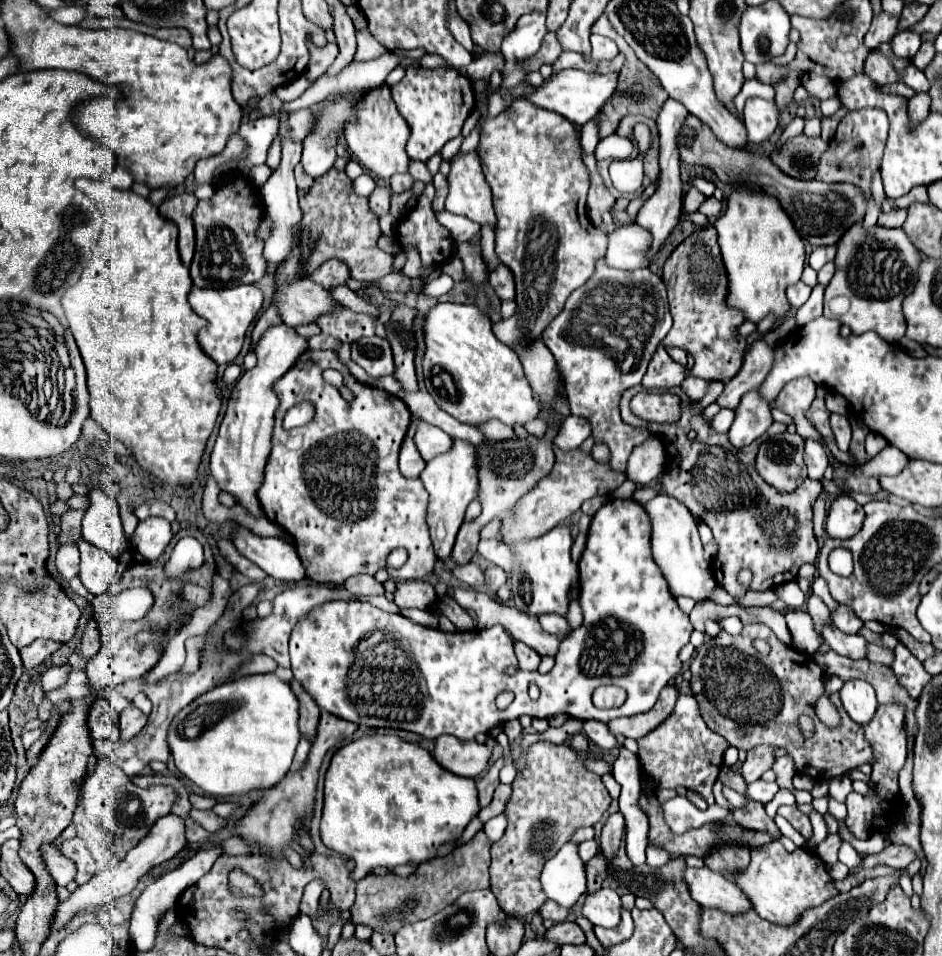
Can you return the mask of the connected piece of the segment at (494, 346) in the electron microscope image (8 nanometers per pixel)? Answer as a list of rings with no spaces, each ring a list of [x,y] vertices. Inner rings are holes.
[[[439,303],[423,319],[425,385],[435,403],[467,425],[499,419],[507,425],[525,425],[539,413],[533,389],[523,373],[523,365],[513,349],[499,343],[491,331],[491,321],[483,319],[467,303]]]

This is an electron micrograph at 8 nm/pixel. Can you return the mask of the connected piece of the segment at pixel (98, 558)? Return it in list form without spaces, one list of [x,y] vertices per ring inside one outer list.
[[[79,541],[79,551],[81,551],[81,573],[79,579],[83,587],[93,593],[101,595],[109,589],[109,585],[115,579],[117,563],[107,555],[105,551],[99,551],[97,547],[91,547],[87,541]]]

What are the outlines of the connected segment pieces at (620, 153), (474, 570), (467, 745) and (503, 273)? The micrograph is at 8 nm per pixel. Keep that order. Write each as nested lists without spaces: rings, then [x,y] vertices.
[[[609,135],[605,139],[599,141],[597,149],[595,149],[595,159],[597,161],[603,161],[603,159],[627,159],[633,152],[633,141],[625,139],[625,137],[619,137],[619,135]]]
[[[467,563],[467,565],[461,565],[461,567],[455,567],[453,569],[453,577],[461,583],[467,583],[469,587],[481,587],[485,585],[485,575],[481,571],[479,565],[475,563]]]
[[[441,735],[435,741],[433,757],[447,771],[475,779],[475,775],[481,775],[487,769],[491,751],[477,741],[461,741],[453,735]]]
[[[499,263],[491,273],[489,273],[489,283],[495,289],[499,299],[513,299],[515,297],[515,285],[513,285],[513,275],[507,265]]]

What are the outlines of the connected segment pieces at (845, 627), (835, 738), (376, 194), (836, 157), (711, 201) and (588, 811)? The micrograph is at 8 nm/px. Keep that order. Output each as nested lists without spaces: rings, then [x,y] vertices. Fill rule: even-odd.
[[[837,605],[835,611],[831,611],[831,621],[843,631],[843,633],[859,633],[859,629],[863,627],[863,621],[855,615],[855,611],[851,611],[851,607],[847,605]]]
[[[745,623],[739,635],[729,635],[721,629],[717,637],[703,643],[691,661],[691,691],[707,727],[725,737],[733,747],[749,751],[763,743],[777,745],[793,757],[797,773],[811,775],[815,781],[845,775],[857,765],[871,763],[871,747],[867,747],[861,727],[845,713],[839,693],[831,695],[831,703],[841,715],[841,725],[827,727],[819,721],[815,703],[825,693],[821,667],[813,663],[811,655],[783,647],[763,623]],[[755,639],[769,643],[769,655],[761,655],[753,647]],[[801,713],[815,721],[813,739],[803,739],[799,733],[797,717]]]
[[[381,185],[381,187],[377,187],[371,195],[369,195],[369,201],[371,201],[371,207],[373,207],[373,211],[375,211],[375,215],[383,215],[385,211],[387,211],[387,199],[393,195],[393,191],[391,191],[391,187],[389,185]]]
[[[867,109],[867,111],[855,111],[855,113],[847,113],[839,127],[835,137],[831,139],[827,151],[821,155],[817,167],[817,179],[825,181],[825,183],[851,183],[857,189],[861,189],[865,201],[871,201],[871,179],[873,173],[879,169],[881,165],[881,157],[885,151],[885,143],[887,143],[887,115],[883,115],[883,111],[879,109]]]
[[[707,197],[701,207],[699,207],[699,213],[707,215],[707,217],[717,217],[721,213],[721,203],[715,199],[715,197]]]
[[[537,741],[535,745],[529,747],[527,769],[515,777],[513,795],[505,807],[509,825],[503,837],[491,847],[491,867],[489,867],[491,891],[495,893],[503,911],[513,913],[517,917],[537,913],[545,901],[545,895],[539,887],[539,875],[541,875],[543,863],[551,859],[569,841],[569,837],[573,835],[577,827],[595,825],[601,819],[601,815],[607,811],[611,797],[607,789],[603,787],[601,777],[583,769],[583,761],[587,757],[589,755],[575,753],[569,745],[555,745],[551,741]]]

